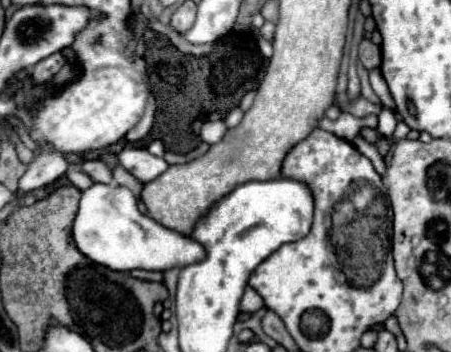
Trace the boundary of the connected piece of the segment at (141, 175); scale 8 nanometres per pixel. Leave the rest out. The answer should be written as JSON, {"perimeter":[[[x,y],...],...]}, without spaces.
{"perimeter":[[[123,148],[119,152],[119,162],[141,184],[155,180],[169,168],[169,164],[163,158],[149,154],[145,148]]]}

